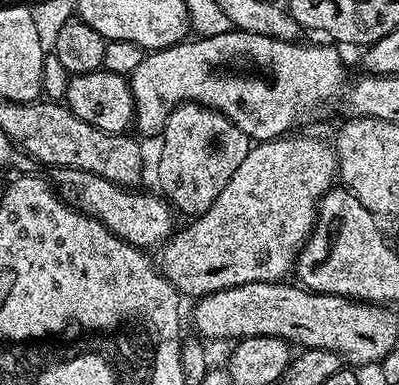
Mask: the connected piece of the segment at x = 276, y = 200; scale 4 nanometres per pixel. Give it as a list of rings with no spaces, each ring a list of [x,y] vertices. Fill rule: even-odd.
[[[299,135],[296,139],[292,137],[280,137],[277,139],[268,139],[259,141],[251,148],[251,152],[245,157],[245,161],[241,161],[237,173],[233,173],[233,177],[229,181],[229,185],[225,185],[225,189],[221,189],[221,193],[217,197],[217,201],[213,201],[213,205],[209,205],[209,209],[204,215],[196,215],[190,220],[188,227],[183,227],[174,232],[171,238],[162,244],[159,259],[157,255],[157,266],[162,271],[163,276],[175,286],[180,296],[195,295],[194,297],[202,297],[212,295],[214,291],[224,291],[230,287],[237,285],[245,285],[246,283],[277,283],[286,280],[292,274],[295,266],[295,260],[299,257],[299,250],[303,248],[307,238],[311,232],[315,230],[315,213],[317,210],[317,201],[322,199],[323,195],[332,190],[333,184],[337,179],[337,156],[330,146],[327,147],[319,139],[306,139],[305,136]]]

